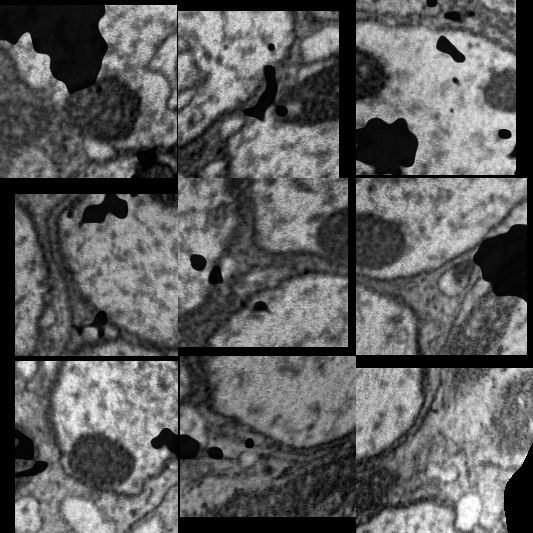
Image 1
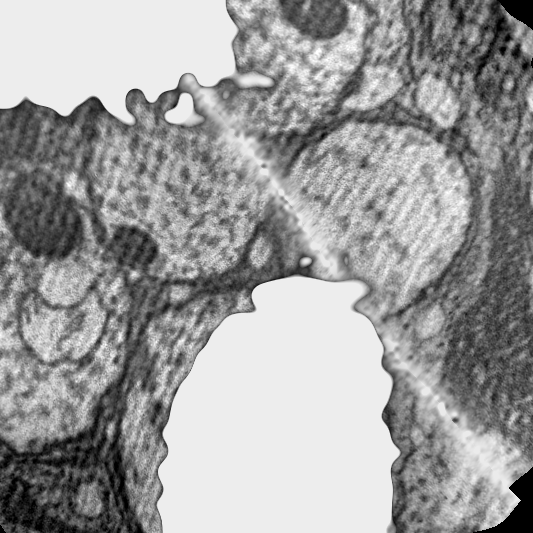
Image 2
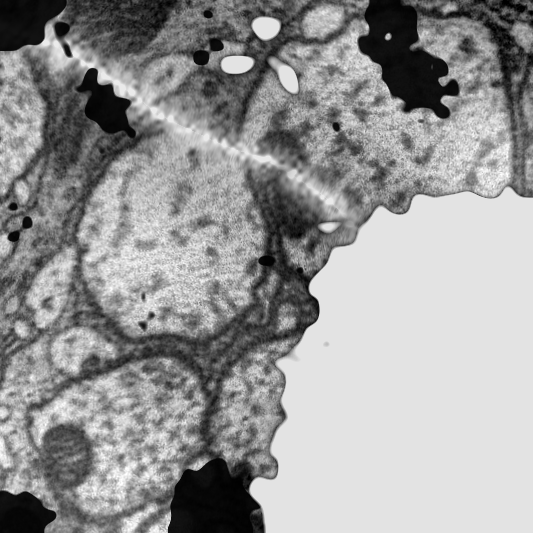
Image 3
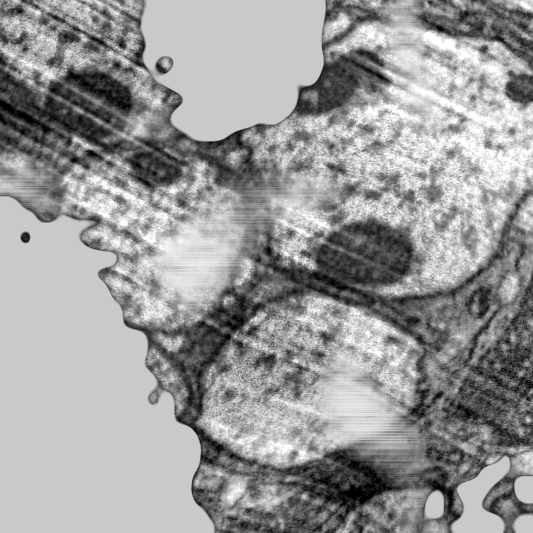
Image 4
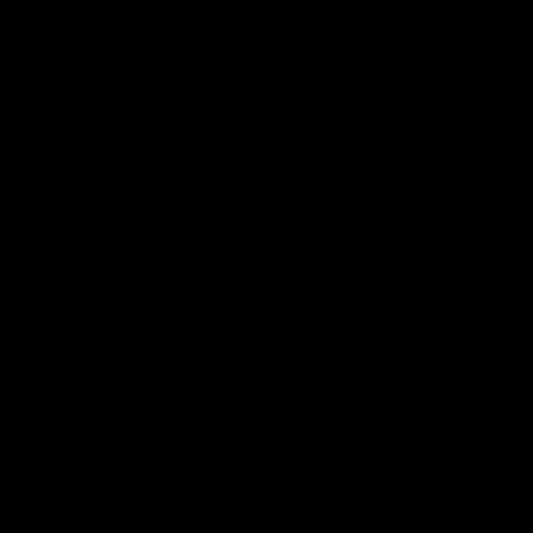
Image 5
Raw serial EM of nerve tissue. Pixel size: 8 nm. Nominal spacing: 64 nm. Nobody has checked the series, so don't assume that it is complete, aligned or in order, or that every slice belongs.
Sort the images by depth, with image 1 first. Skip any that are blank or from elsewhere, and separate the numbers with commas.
1, 4, 2, 3

